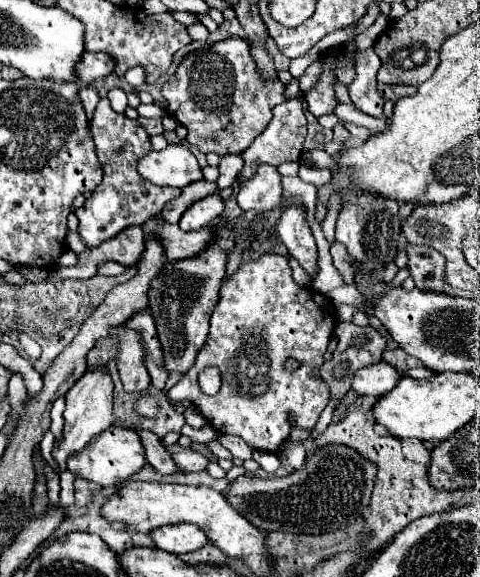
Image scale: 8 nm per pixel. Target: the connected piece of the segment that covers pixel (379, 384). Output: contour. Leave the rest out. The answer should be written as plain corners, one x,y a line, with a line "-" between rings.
380,361
376,365
356,371
356,375
352,379
352,391
356,395
382,397
384,393
392,391
398,381
400,381
400,373
392,365

